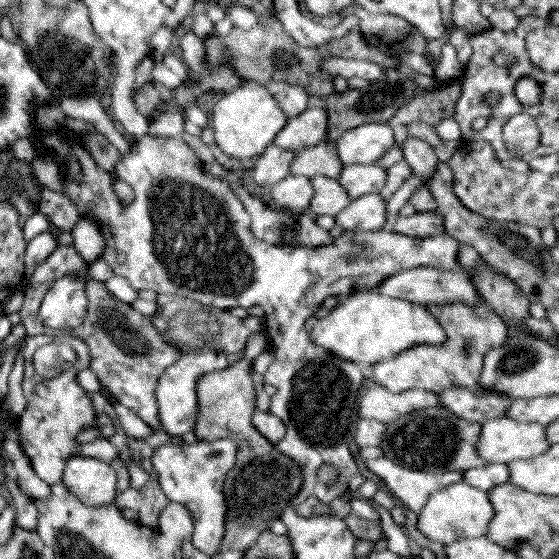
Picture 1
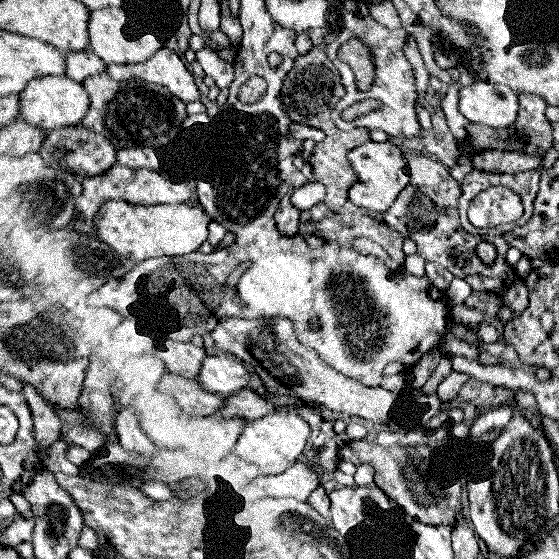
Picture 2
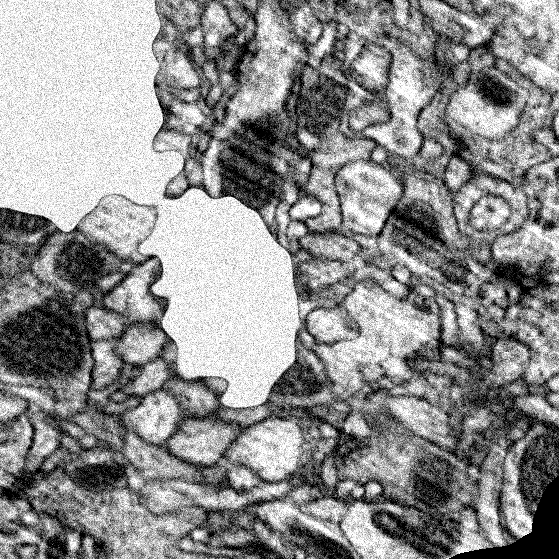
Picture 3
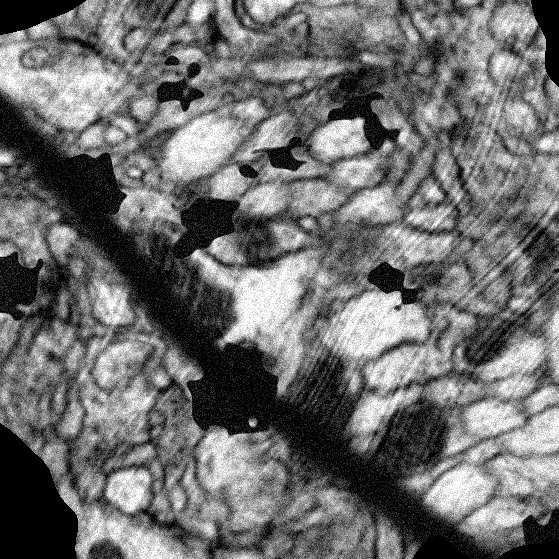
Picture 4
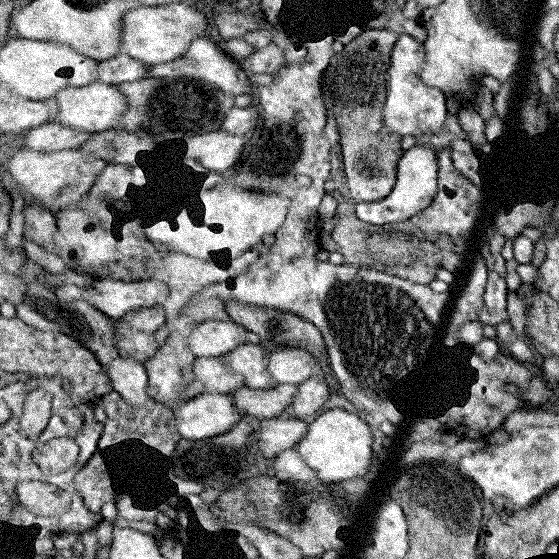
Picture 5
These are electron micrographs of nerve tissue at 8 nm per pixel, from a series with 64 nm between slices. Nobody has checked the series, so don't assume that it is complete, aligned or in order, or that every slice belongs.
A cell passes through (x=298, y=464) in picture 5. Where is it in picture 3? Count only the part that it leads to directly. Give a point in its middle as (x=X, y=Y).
(x=241, y=479)

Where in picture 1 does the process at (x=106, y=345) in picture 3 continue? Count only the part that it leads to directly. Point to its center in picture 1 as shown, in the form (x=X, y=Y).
(x=420, y=198)

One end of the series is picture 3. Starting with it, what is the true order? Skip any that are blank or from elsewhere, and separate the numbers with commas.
3, 2, 4, 1, 5

